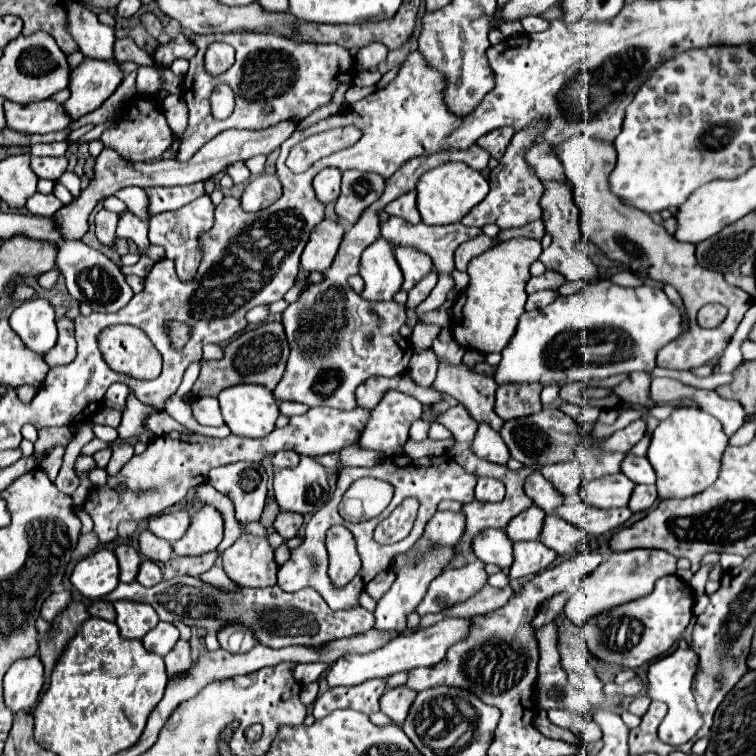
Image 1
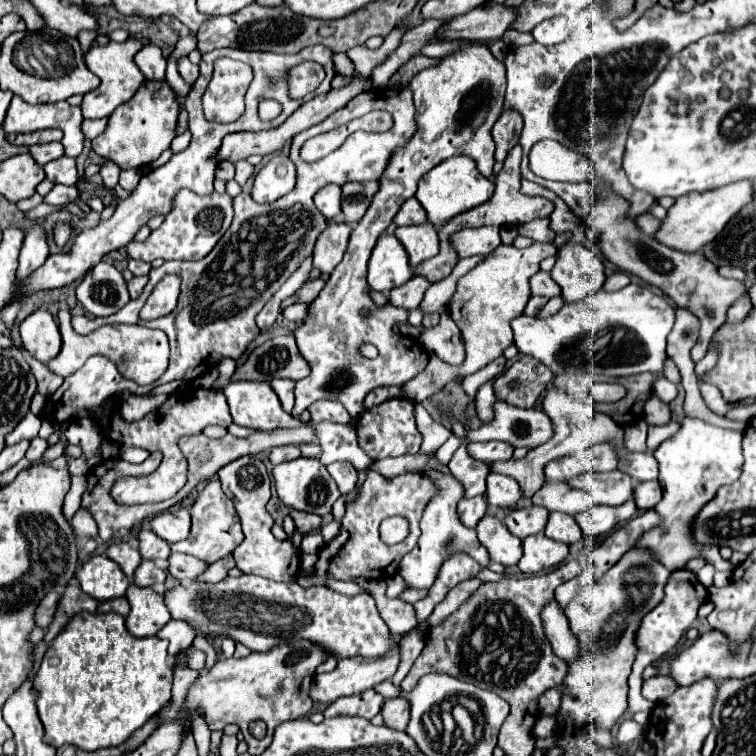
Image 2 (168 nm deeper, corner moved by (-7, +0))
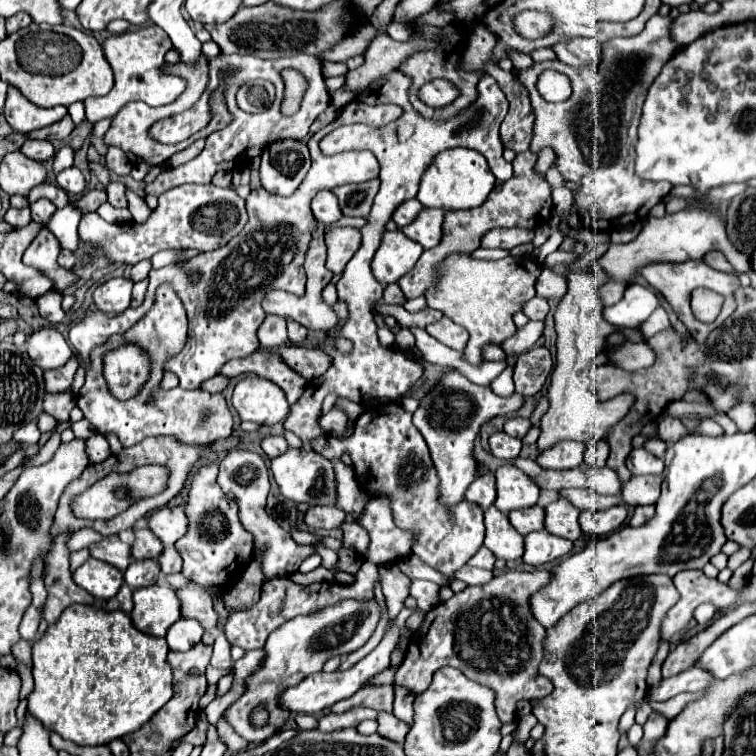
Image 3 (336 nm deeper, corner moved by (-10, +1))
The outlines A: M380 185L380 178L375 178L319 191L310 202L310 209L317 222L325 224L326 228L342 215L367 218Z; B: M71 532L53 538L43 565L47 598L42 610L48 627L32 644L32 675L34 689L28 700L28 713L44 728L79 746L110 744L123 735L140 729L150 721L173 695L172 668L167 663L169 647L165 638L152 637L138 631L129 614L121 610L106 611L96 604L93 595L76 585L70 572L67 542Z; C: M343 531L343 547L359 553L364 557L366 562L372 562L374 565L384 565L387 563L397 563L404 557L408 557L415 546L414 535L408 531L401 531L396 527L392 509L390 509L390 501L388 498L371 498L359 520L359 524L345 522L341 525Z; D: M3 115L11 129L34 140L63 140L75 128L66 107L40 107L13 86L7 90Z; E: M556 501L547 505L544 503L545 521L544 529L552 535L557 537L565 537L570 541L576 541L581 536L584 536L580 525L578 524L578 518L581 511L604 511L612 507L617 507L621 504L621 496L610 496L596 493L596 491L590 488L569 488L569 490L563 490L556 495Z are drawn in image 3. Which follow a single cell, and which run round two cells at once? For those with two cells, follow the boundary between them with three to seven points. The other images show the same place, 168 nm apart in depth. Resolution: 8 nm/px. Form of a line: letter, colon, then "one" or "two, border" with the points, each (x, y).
A: two, border (331, 189), (331, 192), (337, 198), (339, 209), (343, 214)
B: two, border (95, 604), (72, 603), (54, 622), (48, 624)
C: two, border (359, 523), (369, 537), (369, 545), (366, 548), (364, 557)
D: two, border (67, 114), (55, 122), (30, 131), (26, 135)
E: two, border (557, 495), (566, 497), (580, 512)

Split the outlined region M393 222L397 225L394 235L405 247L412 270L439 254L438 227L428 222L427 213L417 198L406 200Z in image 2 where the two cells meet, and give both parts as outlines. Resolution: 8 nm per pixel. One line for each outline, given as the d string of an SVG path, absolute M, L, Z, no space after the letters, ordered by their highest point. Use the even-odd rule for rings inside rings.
M412 197L402 204L399 212L393 218L393 222L400 226L421 225L427 222L427 213L417 198Z
M428 221L421 225L397 227L394 235L405 247L412 270L417 269L423 261L439 254L438 227Z

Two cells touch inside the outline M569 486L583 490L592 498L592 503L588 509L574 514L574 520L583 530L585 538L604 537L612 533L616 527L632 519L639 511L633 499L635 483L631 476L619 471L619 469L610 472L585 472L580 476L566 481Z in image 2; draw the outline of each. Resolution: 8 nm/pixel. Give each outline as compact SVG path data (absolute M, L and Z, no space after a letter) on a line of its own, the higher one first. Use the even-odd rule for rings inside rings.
M619 471L585 472L566 481L569 486L583 490L592 498L594 505L620 506L633 499L635 483L631 476Z
M634 499L626 500L620 506L591 505L588 509L574 514L574 520L583 530L585 538L604 537L616 527L626 523L638 513Z

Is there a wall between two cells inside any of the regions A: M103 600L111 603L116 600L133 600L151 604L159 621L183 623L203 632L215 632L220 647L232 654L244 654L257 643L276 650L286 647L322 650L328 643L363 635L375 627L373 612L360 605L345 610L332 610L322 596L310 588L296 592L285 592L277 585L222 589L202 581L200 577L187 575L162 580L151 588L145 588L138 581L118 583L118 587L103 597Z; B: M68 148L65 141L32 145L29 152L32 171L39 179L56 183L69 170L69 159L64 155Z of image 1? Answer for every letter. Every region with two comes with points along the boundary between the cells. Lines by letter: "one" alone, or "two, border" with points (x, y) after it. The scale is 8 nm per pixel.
A: two, border (217, 633), (225, 626), (244, 626), (252, 633), (252, 637), (257, 642)
B: two, border (64, 156), (34, 155), (31, 157)

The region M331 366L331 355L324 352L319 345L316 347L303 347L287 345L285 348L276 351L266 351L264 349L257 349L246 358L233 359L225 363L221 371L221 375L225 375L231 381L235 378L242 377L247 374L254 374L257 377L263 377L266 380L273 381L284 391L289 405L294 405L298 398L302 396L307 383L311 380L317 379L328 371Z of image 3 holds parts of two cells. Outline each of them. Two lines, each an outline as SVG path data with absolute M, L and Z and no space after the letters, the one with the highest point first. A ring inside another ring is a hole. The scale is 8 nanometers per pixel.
M291 344L280 349L279 355L291 369L302 375L302 378L308 382L324 375L331 366L331 355L324 352L320 345L303 347Z
M265 348L257 349L246 358L226 362L221 371L221 375L225 375L231 381L247 374L273 381L284 391L290 406L302 396L308 383L308 380L302 378L302 375L291 369L284 359L281 359L279 352L266 351Z

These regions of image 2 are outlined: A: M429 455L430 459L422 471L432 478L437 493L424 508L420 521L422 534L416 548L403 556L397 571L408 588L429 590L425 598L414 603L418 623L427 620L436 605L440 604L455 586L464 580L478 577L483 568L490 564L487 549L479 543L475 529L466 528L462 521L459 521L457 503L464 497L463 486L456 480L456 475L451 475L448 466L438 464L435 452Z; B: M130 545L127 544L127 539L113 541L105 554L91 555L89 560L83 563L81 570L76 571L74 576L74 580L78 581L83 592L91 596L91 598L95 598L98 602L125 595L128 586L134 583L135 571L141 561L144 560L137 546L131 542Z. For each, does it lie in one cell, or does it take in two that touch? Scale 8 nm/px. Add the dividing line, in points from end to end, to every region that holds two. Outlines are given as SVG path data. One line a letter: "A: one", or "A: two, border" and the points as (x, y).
A: two, border (484, 566), (476, 562), (465, 552), (454, 552), (439, 566), (438, 573), (429, 589)
B: two, border (104, 554), (120, 568), (130, 584)

